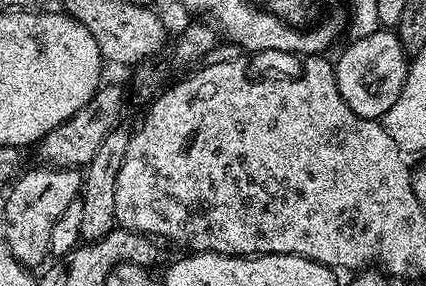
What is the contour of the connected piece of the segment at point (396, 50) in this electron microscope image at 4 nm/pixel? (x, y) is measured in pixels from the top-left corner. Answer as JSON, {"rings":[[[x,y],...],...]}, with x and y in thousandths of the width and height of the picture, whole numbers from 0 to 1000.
{"rings":[[[894,98],[869,126],[824,136],[819,161],[784,203],[793,322],[803,322],[803,350],[831,392],[852,413],[899,416],[901,399],[923,378],[953,294],[960,192],[951,189],[939,129],[927,101]]]}

